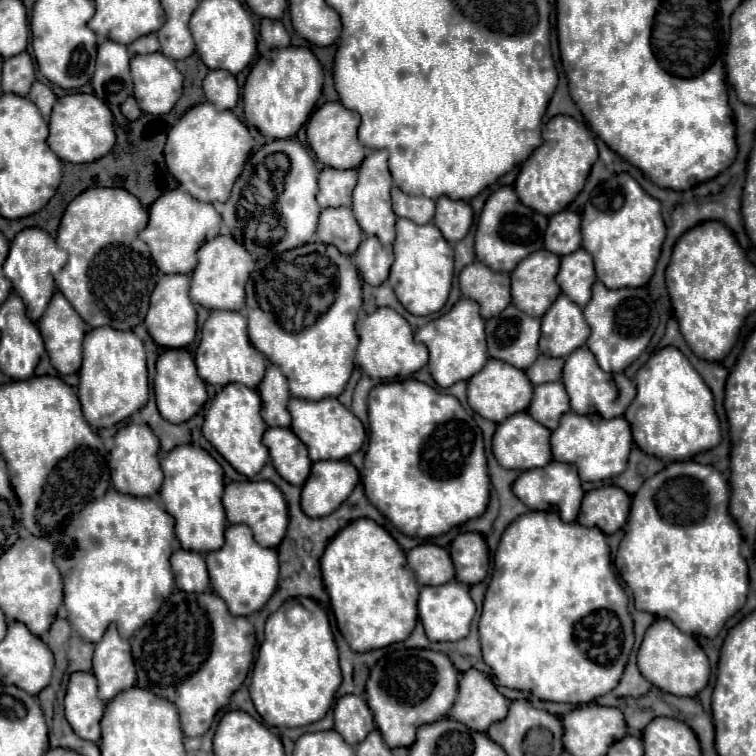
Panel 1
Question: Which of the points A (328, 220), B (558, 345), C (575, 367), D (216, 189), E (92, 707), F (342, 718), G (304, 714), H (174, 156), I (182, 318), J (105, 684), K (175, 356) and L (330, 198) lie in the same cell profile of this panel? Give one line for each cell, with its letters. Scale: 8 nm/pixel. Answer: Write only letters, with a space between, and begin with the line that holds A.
A
B
C
D H
E
F
G
I
J
K
L

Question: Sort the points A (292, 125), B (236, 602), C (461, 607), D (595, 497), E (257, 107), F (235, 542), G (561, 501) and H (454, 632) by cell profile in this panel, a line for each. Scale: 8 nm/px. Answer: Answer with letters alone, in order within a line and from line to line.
A E
B F
C H
D
G

